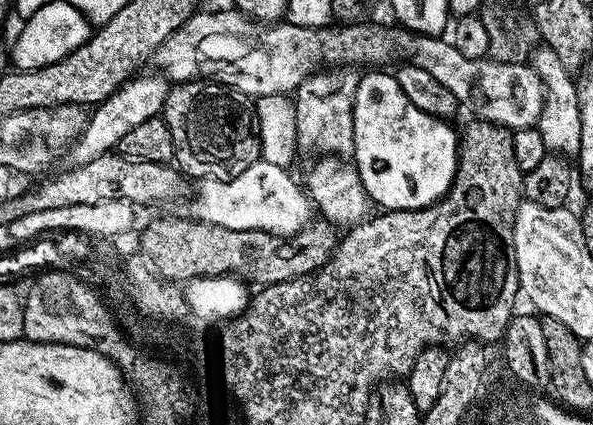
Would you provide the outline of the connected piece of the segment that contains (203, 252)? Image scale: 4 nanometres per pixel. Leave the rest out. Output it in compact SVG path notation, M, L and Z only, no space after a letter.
M192 217L153 219L141 235L139 251L149 260L152 270L165 281L232 275L256 285L286 283L304 275L312 275L333 254L339 242L338 228L328 221L320 222L310 222L297 234L282 238L269 231L223 229Z

